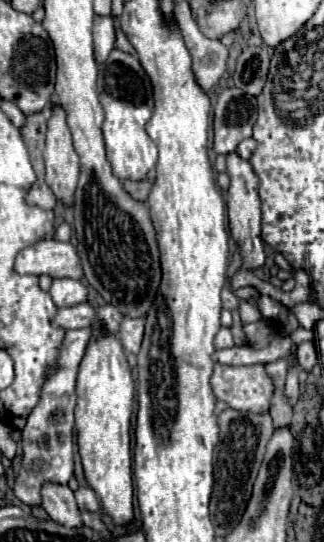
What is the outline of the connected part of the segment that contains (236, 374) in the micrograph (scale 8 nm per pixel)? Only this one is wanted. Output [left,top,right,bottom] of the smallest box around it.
[211,364,273,412]

